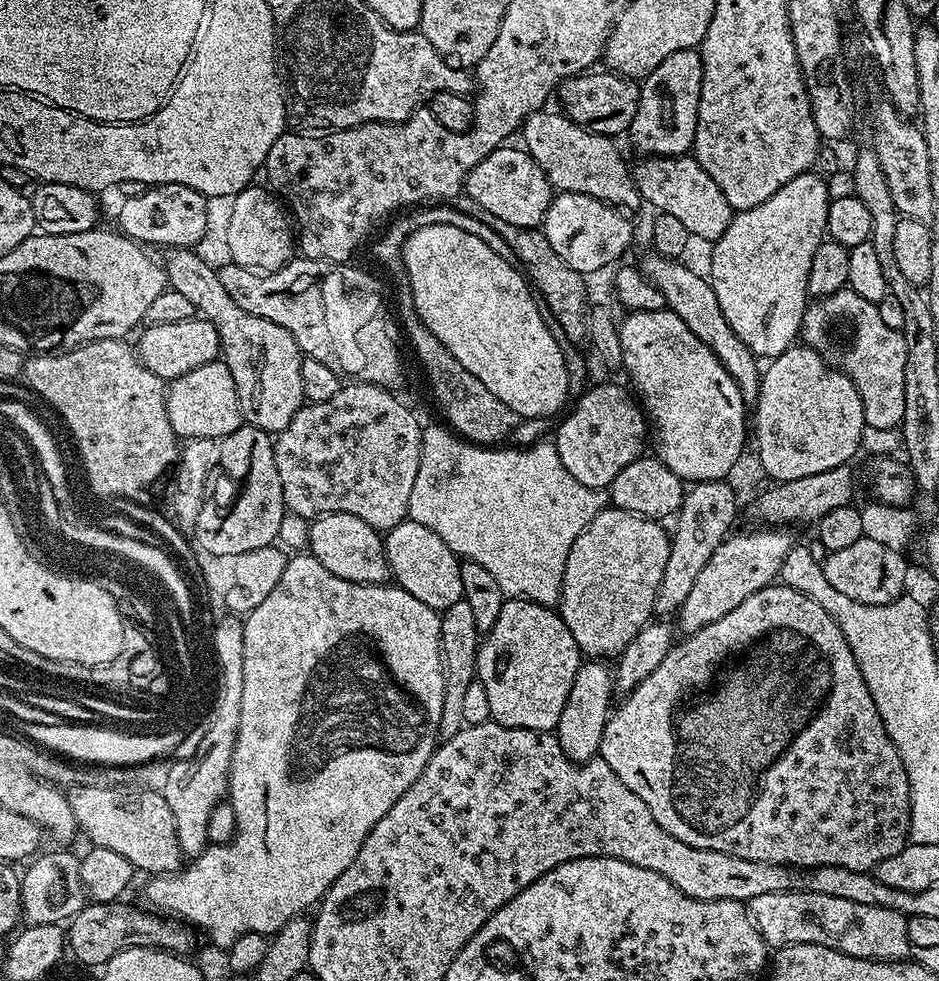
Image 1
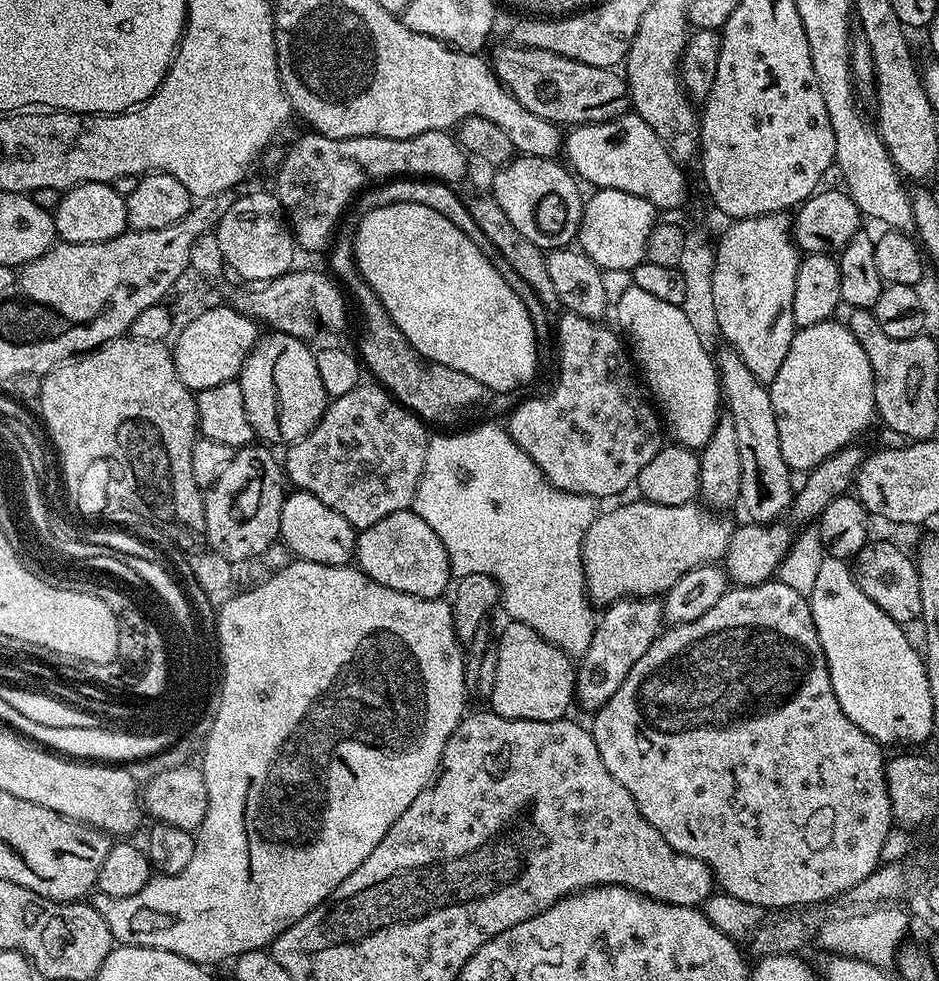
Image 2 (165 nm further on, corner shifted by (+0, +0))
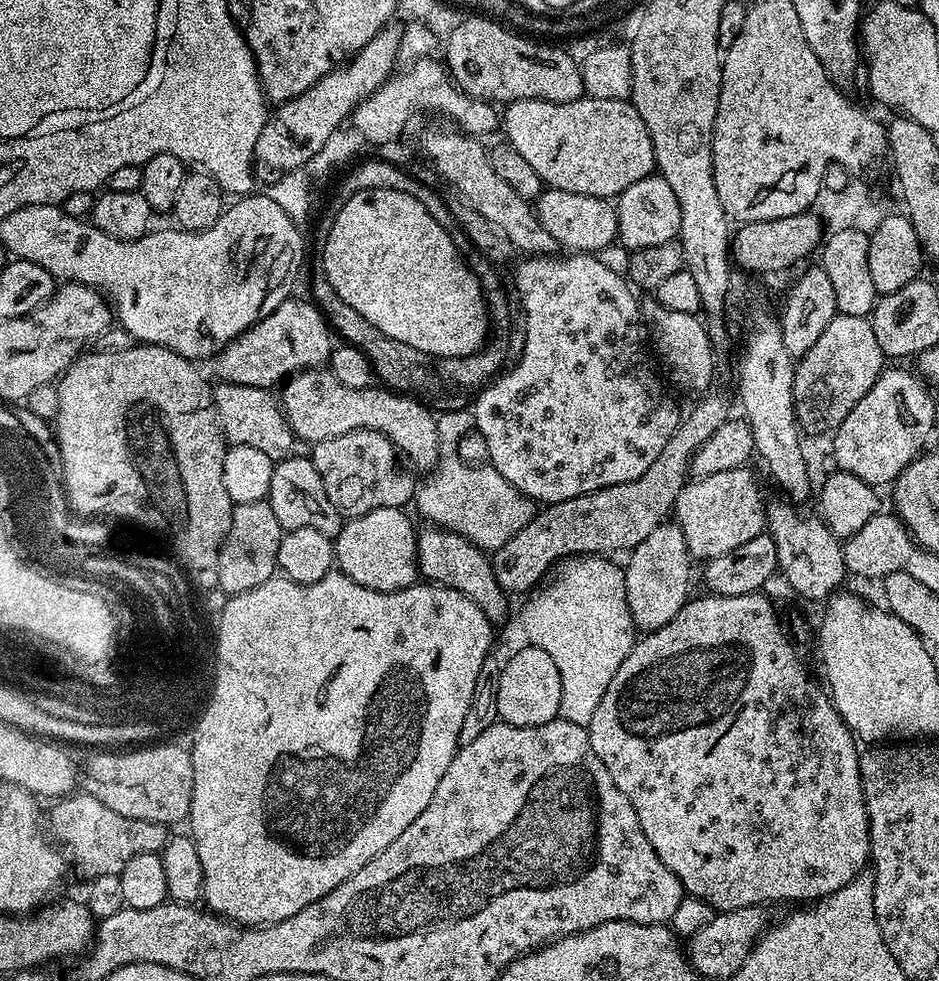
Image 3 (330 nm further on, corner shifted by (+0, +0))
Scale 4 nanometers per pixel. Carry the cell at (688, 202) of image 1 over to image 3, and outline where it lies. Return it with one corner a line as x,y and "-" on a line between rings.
587,94
574,102
546,102
545,100
515,100
502,112
503,139
534,170
538,170
541,181
547,187
558,190
570,190
574,194
586,194
601,198
616,198
634,182
653,175
656,172
654,146
650,142
650,134
646,130
646,122
642,122
642,114
628,100
611,100
610,98
594,98

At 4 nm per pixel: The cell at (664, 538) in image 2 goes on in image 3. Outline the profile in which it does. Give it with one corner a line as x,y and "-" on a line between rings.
745,466
721,470
718,474
692,478
685,483
676,499
674,523
685,535
689,556
707,562
738,550
742,542
750,542
750,538
758,538
765,531
766,499
750,469

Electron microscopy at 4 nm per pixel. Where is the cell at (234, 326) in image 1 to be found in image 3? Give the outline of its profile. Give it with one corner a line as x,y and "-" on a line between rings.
323,367
308,368
283,381
278,392
278,407
284,411
284,422
293,437
306,439
313,445
326,438
350,434
350,430
369,428
386,434
401,457
420,474
435,469
442,452
433,409
411,395
397,394
383,386
350,390
350,386
342,386
332,371

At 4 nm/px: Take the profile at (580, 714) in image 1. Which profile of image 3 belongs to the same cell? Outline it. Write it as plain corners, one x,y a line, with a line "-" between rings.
673,521
658,525
638,546
629,551
628,564
624,566
627,608
631,612
630,622
640,632
655,632
670,622
690,598
690,563
685,535

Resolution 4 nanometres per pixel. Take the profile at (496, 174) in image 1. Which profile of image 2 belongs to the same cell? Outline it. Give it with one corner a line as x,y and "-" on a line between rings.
517,155
495,169
496,177
490,188
490,194
514,230
526,234
530,242
545,250
569,247
577,239
584,213
585,197
580,196
577,177
563,163
556,163
560,162
543,156

